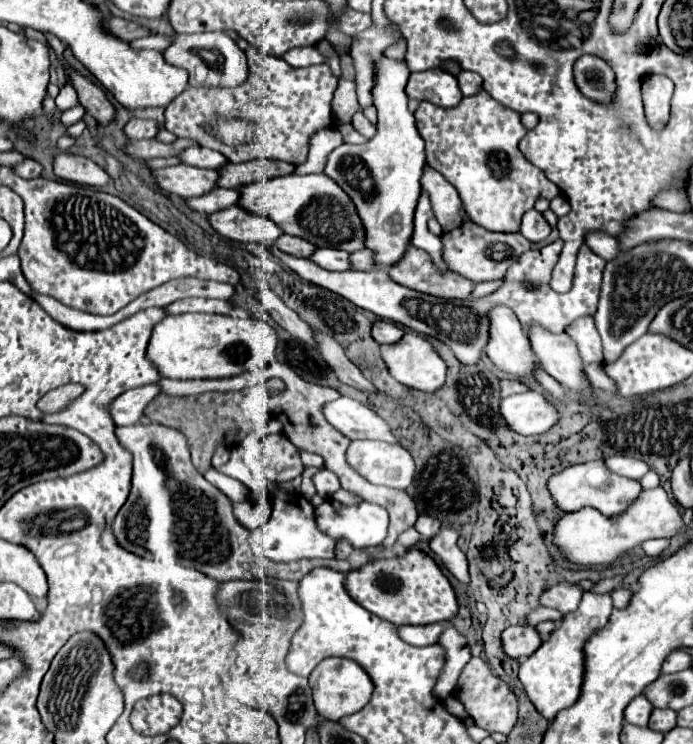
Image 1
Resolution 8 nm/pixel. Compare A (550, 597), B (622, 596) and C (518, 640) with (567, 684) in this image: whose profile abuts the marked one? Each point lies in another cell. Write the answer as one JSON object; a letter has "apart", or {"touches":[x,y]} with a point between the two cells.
{"A":{"touches":[577,606]},"B":{"touches":[611,600]},"C":{"touches":[532,653]}}

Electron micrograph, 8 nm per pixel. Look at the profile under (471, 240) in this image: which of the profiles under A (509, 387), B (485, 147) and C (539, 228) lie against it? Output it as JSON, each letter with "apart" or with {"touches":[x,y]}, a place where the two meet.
{"A":"apart","B":{"touches":[490,230]},"C":{"touches":[525,237]}}

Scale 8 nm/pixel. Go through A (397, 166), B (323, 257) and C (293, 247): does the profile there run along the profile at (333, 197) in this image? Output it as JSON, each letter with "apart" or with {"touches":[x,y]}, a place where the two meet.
{"A":{"touches":[352,202]},"B":{"touches":[334,248]},"C":{"touches":[302,238]}}

